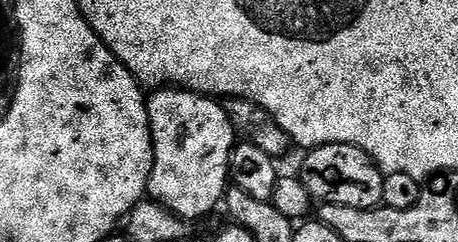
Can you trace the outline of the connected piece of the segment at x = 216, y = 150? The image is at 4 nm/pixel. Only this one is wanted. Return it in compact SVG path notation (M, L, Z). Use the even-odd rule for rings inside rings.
M170 86L154 91L147 100L149 129L153 139L153 169L149 175L148 195L179 218L190 222L212 214L225 199L230 187L229 159L235 147L235 133L224 107L216 99L199 92Z

